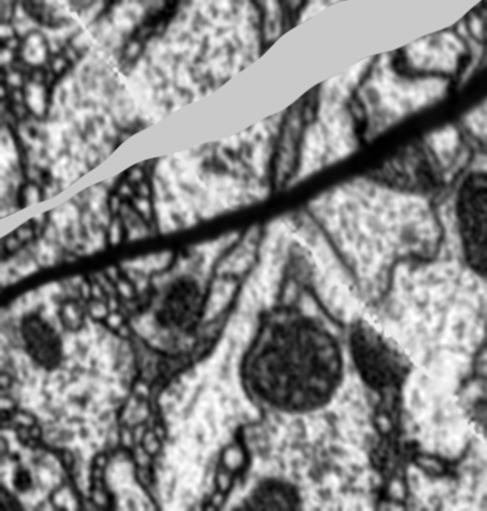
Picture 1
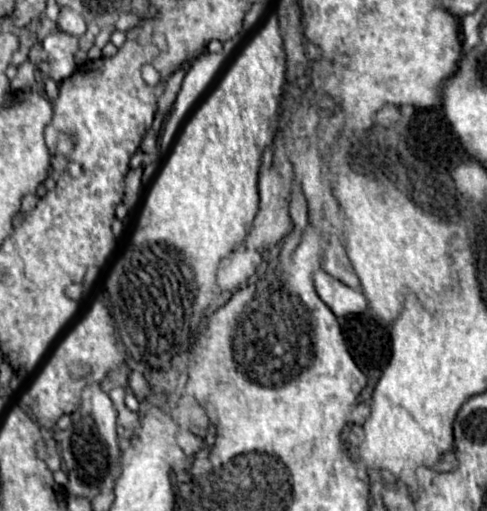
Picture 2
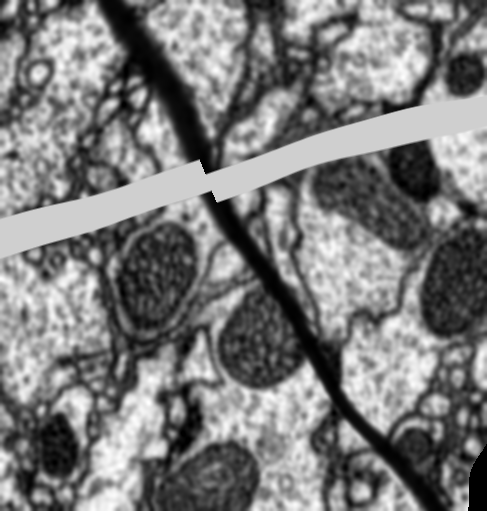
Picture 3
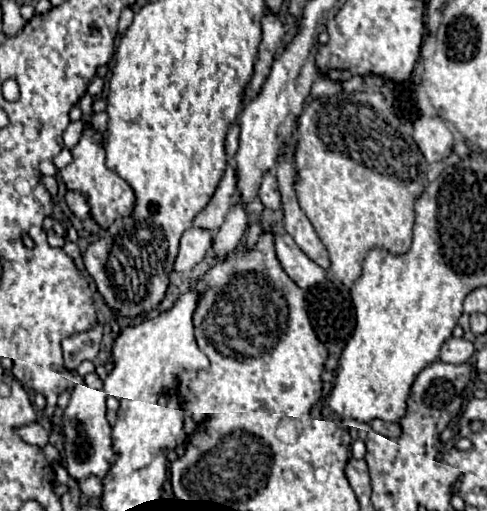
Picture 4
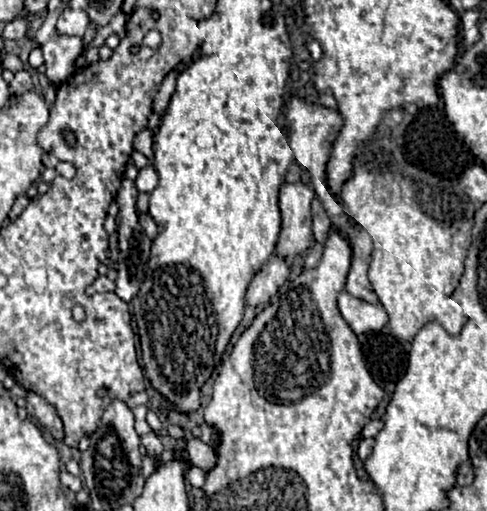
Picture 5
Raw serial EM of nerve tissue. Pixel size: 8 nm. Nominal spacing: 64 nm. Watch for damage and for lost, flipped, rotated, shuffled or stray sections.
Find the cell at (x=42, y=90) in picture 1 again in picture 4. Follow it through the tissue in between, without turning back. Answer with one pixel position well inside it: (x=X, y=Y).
(x=13, y=23)

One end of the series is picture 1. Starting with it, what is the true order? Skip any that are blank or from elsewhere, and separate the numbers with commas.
1, 4, 3, 2, 5

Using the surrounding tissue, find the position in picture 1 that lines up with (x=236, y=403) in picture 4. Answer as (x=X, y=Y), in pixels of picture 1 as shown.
(x=292, y=452)

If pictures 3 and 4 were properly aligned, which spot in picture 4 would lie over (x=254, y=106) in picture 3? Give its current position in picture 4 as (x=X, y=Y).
(x=267, y=84)

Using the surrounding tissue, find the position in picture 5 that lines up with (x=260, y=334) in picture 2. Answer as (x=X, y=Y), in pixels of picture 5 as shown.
(x=282, y=354)

